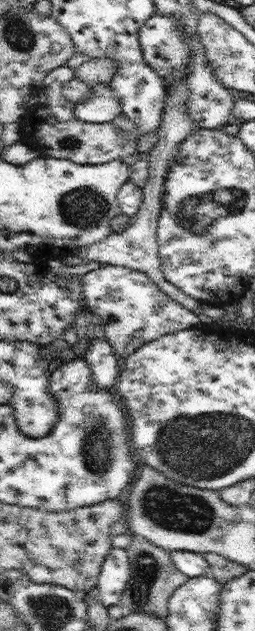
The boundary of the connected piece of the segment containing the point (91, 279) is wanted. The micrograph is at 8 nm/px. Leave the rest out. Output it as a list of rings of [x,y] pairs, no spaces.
[[[108,264],[95,271],[90,271],[82,276],[82,288],[87,302],[88,310],[102,319],[110,319],[105,325],[105,339],[110,342],[116,355],[122,358],[129,357],[138,346],[154,340],[163,335],[192,328],[200,323],[198,314],[186,309],[165,295],[148,277],[140,271],[129,269],[123,266]]]

